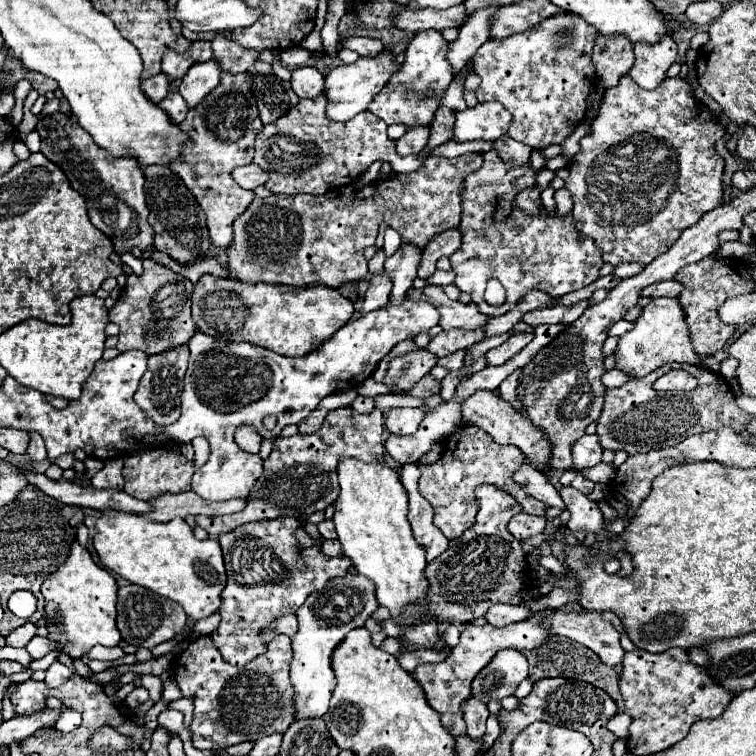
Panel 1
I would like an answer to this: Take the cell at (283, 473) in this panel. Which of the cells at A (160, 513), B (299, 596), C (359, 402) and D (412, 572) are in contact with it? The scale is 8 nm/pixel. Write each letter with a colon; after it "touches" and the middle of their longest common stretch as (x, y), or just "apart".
A: touches (224, 514)
B: touches (261, 520)
C: touches (361, 412)
D: touches (336, 470)

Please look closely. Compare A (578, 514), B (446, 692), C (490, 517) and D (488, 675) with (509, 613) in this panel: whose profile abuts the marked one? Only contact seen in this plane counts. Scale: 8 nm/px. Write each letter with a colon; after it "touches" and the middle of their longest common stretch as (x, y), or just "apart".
A: apart
B: touches (507, 624)
C: touches (500, 603)
D: apart

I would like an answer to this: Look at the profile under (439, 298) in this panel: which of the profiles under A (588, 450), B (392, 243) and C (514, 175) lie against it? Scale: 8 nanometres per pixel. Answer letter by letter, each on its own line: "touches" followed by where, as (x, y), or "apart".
A: apart
B: apart
C: touches (481, 311)

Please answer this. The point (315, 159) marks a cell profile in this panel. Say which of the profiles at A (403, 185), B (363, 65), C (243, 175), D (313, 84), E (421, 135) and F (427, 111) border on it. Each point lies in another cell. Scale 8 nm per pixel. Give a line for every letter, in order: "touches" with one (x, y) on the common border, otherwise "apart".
A: touches (299, 193)
B: touches (338, 121)
C: touches (263, 170)
D: touches (312, 98)
E: touches (402, 155)
F: touches (378, 116)

